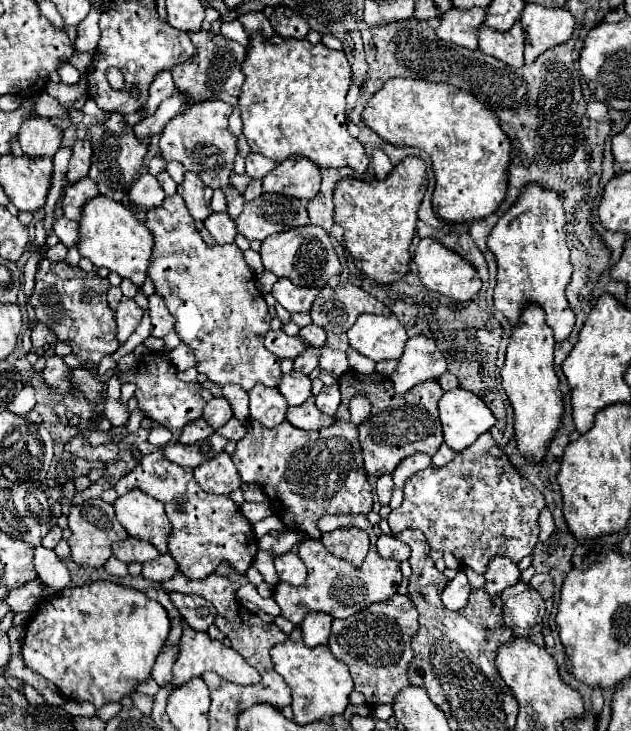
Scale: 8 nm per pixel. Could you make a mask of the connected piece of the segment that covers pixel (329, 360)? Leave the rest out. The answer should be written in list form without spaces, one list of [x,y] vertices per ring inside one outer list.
[[[328,347],[322,349],[320,353],[320,367],[322,369],[328,369],[328,371],[334,371],[334,375],[342,375],[348,371],[348,359],[346,359],[346,353],[344,351],[332,351]]]

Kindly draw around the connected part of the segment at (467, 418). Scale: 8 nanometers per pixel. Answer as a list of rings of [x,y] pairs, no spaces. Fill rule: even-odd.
[[[460,387],[442,395],[438,401],[438,411],[444,429],[444,443],[454,453],[472,445],[478,435],[490,431],[496,423],[492,411],[484,405],[484,401]]]

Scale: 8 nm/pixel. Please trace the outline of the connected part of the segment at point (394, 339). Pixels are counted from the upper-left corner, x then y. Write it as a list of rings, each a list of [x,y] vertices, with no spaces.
[[[360,315],[348,329],[348,339],[354,349],[372,361],[400,359],[408,335],[396,315]]]

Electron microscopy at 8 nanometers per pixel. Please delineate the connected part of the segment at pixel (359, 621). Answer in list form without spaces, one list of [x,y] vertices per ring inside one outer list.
[[[392,595],[384,603],[374,603],[348,619],[334,619],[328,649],[344,661],[354,677],[354,689],[366,697],[370,707],[392,703],[394,695],[408,685],[408,663],[412,661],[410,641],[418,631],[418,611],[408,595]]]

